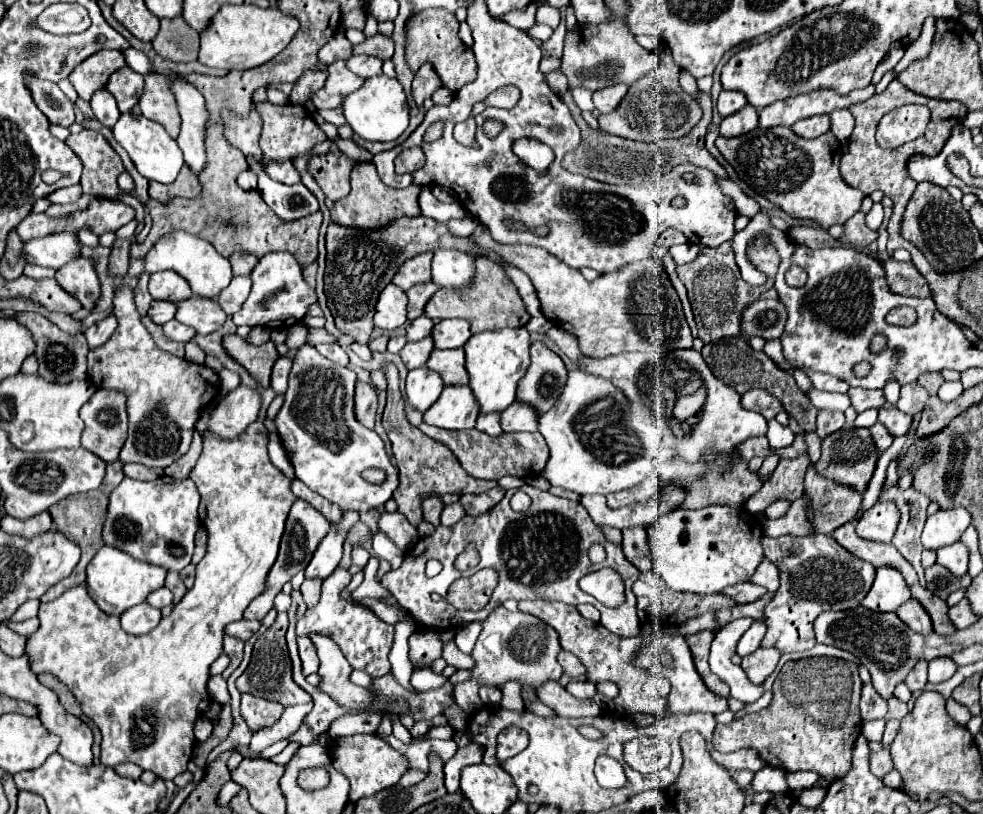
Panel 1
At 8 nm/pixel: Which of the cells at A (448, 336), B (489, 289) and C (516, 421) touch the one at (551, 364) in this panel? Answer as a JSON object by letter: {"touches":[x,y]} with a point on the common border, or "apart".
{"A":"apart","B":"apart","C":{"touches":[531,406]}}

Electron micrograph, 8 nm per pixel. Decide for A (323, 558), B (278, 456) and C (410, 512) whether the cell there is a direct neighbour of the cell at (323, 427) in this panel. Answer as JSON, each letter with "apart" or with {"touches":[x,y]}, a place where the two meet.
{"A":{"touches":[351,510]},"B":{"touches":[286,454]},"C":{"touches":[398,479]}}

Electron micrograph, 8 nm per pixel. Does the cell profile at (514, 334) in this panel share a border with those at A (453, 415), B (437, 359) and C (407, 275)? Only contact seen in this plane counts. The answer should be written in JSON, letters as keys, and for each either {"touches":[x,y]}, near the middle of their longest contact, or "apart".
{"A":{"touches":[476,399]},"B":{"touches":[465,359]},"C":"apart"}

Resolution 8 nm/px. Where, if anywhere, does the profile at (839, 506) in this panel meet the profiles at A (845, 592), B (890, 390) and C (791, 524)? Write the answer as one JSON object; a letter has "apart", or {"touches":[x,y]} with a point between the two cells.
{"A":{"touches":[822,533]},"B":"apart","C":{"touches":[805,513]}}

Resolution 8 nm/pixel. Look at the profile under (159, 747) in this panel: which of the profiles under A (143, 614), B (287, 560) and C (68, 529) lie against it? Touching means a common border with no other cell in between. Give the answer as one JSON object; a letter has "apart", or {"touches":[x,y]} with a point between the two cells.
{"A":{"touches":[136,635]},"B":{"touches":[274,560]},"C":{"touches":[62,593]}}

